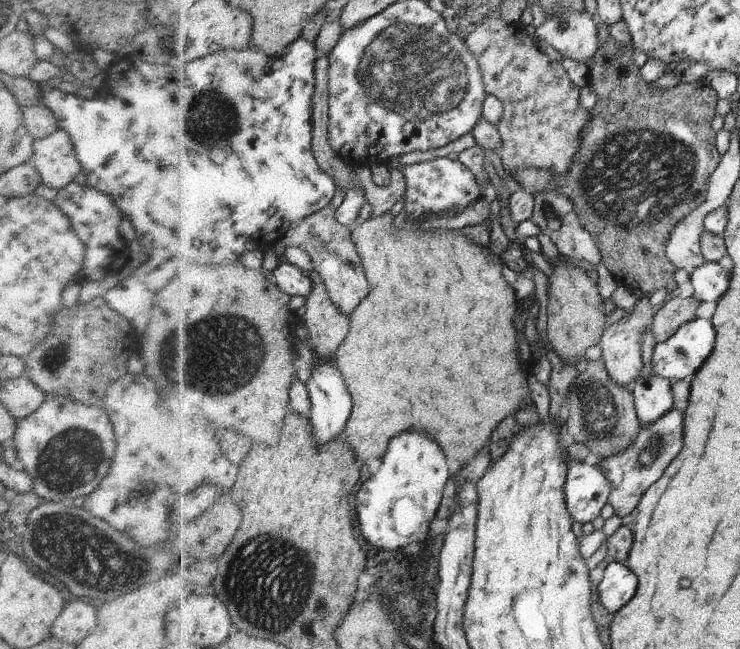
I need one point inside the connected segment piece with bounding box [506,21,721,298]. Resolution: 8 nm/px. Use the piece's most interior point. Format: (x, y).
(625, 150)

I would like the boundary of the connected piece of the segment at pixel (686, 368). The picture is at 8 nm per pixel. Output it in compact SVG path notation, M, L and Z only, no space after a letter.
M710 318L694 319L683 325L676 334L663 343L657 343L651 359L653 371L670 382L682 381L686 377L694 378L700 364L706 360L706 356L710 356L714 348L712 344L714 344L714 328Z

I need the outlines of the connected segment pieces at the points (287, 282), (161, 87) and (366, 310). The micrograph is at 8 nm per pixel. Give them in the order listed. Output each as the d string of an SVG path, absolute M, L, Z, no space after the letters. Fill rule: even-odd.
M284 260L274 271L274 287L279 287L290 296L305 296L306 299L313 296L314 282L310 275L304 274L297 265Z
M299 38L282 59L274 60L256 46L249 49L224 49L217 53L199 58L190 64L173 67L170 65L157 65L147 63L141 58L121 54L106 72L105 79L91 99L79 97L77 94L63 93L58 88L51 88L47 83L38 83L40 98L38 104L49 108L56 117L58 129L69 132L81 171L87 176L86 184L98 192L109 195L110 200L120 209L124 219L129 220L136 231L136 240L142 252L148 255L148 260L142 267L138 267L128 278L121 280L113 286L103 297L108 306L121 314L138 334L139 338L146 330L150 320L150 309L153 298L170 282L178 266L186 271L188 264L224 264L236 261L244 252L260 250L262 252L276 247L286 237L291 228L297 227L305 218L325 209L338 192L335 178L324 170L315 155L315 92L317 89L317 45L310 40ZM218 108L220 108L220 164L210 158L210 150L218 142Z
M389 213L367 220L354 231L353 237L362 255L372 290L362 301L362 304L350 315L351 331L337 354L337 362L355 401L355 409L347 426L346 440L361 461L368 460L368 458L384 460L394 436L400 436L408 430L428 430L428 434L432 434L432 438L436 438L436 442L440 442L440 446L444 446L444 450L448 450L448 462L454 462L456 466L464 466L486 444L489 444L488 440L490 440L494 428L506 416L515 415L523 406L534 405L530 394L528 394L530 392L528 390L529 376L526 376L525 368L522 368L522 364L520 364L518 340L516 340L517 328L512 326L517 298L514 296L514 290L508 288L509 282L506 282L502 276L500 260L496 256L492 256L488 247L475 244L471 237L464 238L459 235L456 238L456 231L449 229L442 232L444 232L442 236L440 236L440 230L432 232L430 236L424 236L424 230L414 230L411 225L400 229L396 226L396 218Z

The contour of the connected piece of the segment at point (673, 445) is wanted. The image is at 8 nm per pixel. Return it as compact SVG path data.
M672 408L651 425L642 425L636 440L626 450L602 459L600 467L607 472L611 483L610 506L616 516L628 516L638 508L642 496L662 476L666 466L682 448L682 412Z

